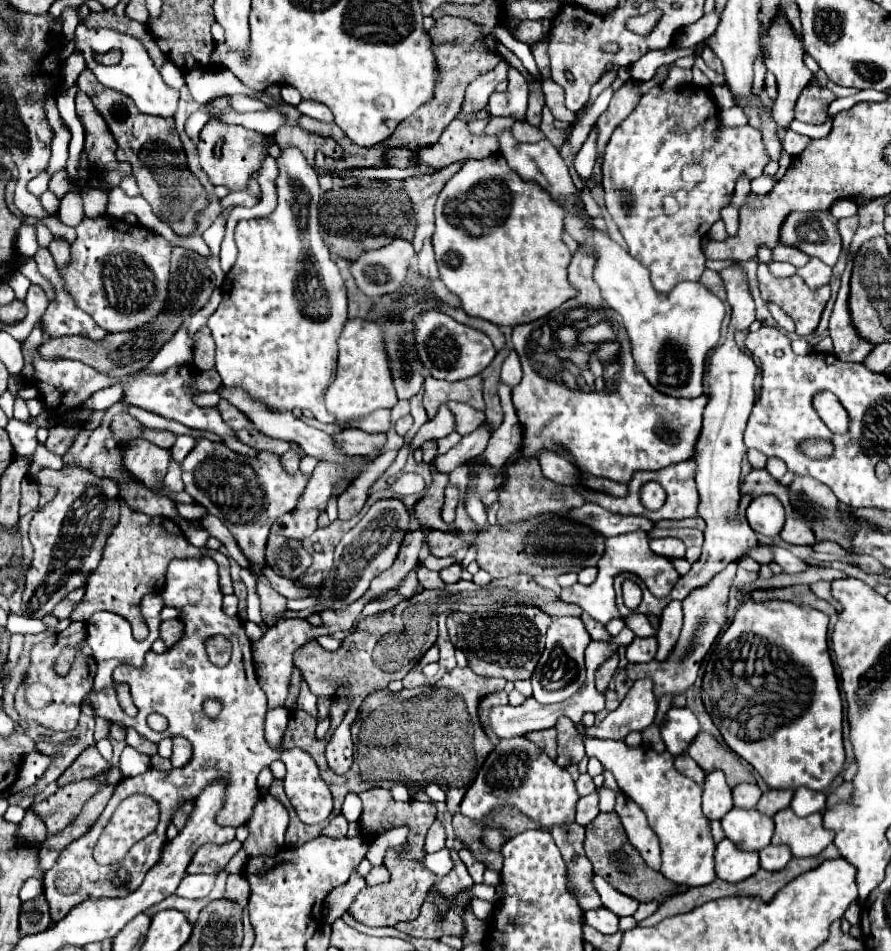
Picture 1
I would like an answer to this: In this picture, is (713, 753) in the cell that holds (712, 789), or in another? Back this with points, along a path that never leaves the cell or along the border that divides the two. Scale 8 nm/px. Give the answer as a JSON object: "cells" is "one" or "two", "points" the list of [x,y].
{"cells":"two","points":[[706,774],[710,774],[714,771],[723,771],[726,776],[727,784],[732,789]]}

